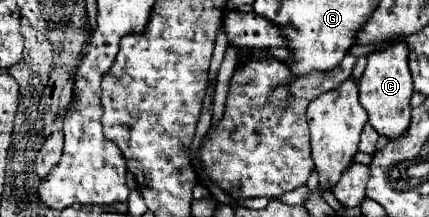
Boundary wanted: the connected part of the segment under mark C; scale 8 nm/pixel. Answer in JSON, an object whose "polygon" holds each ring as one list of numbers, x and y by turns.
{"polygon":[[404,40,388,42,386,48,368,54,366,70,360,78,360,104,368,112,368,122,390,138,398,138,410,124,410,98,412,98,412,74,408,68,408,44]]}

